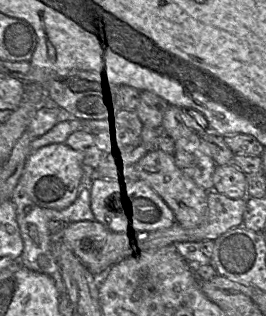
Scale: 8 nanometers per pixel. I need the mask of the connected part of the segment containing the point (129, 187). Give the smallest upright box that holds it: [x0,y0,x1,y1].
[89,179,176,233]

